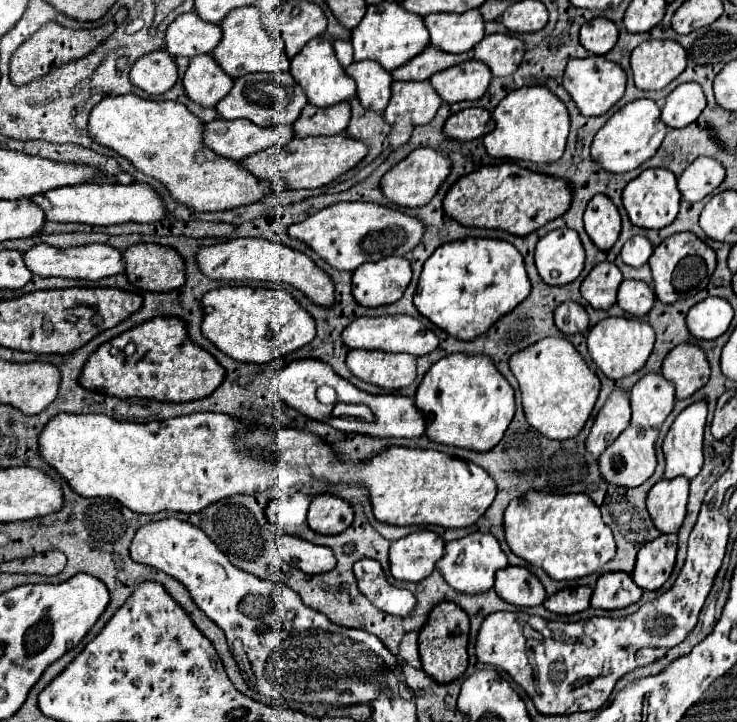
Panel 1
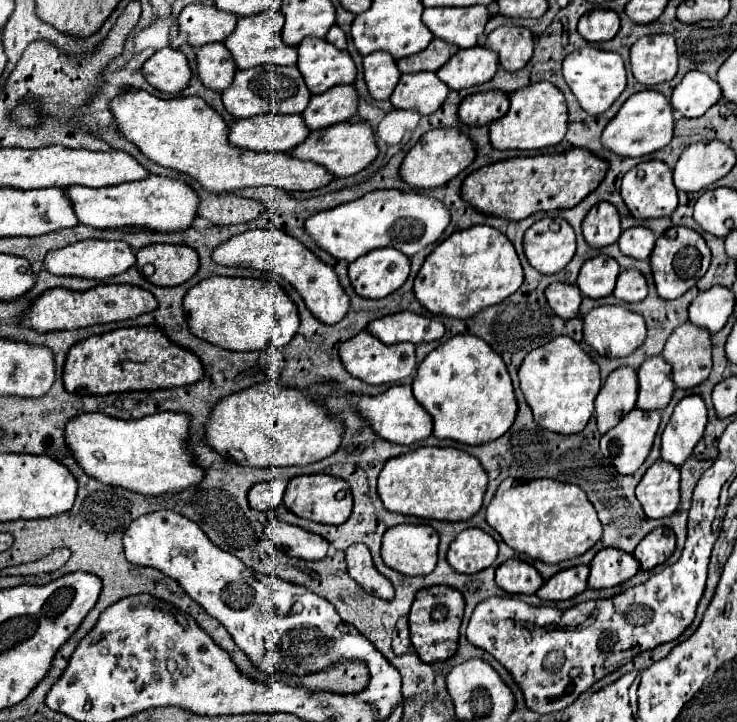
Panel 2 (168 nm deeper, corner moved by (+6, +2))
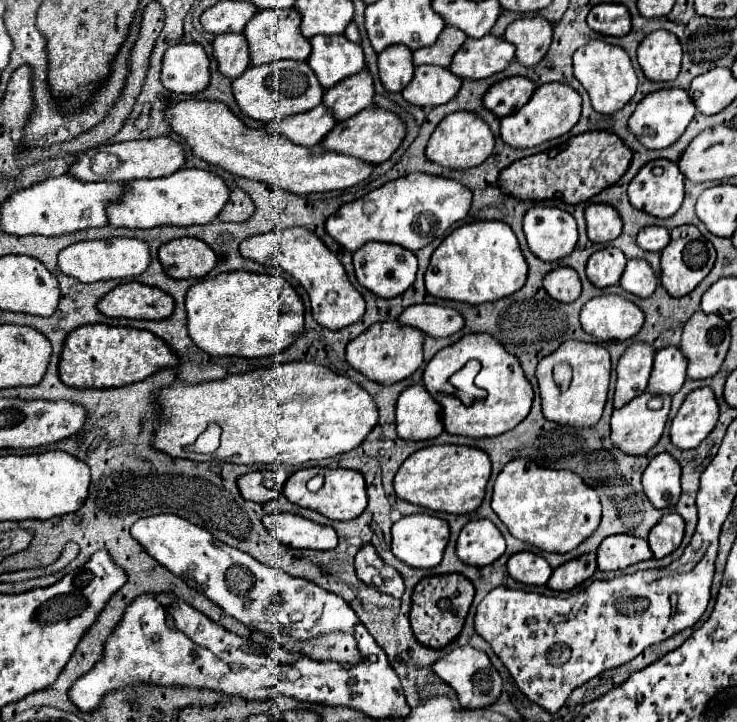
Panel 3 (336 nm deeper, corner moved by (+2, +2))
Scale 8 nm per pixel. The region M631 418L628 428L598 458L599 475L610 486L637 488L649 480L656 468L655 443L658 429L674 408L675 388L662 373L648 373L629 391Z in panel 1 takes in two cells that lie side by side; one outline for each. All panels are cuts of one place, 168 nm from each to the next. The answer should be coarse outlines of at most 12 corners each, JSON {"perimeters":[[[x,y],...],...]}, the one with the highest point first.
{"perimeters":[[[648,373],[629,391],[629,426],[659,429],[675,388]],[[628,426],[598,458],[610,486],[637,488],[656,468],[658,429]]]}

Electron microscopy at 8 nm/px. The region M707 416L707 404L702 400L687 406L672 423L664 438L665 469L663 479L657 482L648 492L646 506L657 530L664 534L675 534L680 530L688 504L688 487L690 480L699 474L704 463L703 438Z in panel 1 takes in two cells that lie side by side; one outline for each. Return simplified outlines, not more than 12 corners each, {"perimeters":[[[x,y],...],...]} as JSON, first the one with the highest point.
{"perimeters":[[[707,404],[687,406],[664,438],[663,479],[693,480],[704,463]],[[662,479],[646,506],[657,530],[680,530],[690,481]]]}

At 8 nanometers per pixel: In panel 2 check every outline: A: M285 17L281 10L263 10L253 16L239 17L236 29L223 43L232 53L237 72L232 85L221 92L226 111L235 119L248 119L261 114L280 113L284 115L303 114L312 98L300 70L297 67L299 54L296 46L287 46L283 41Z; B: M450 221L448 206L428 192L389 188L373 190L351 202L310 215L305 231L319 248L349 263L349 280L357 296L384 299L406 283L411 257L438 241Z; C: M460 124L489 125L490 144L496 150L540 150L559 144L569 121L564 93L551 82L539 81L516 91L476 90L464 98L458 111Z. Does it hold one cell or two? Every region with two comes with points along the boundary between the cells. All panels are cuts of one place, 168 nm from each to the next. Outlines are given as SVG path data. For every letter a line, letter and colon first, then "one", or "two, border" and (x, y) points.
A: two, border (296, 65), (269, 63), (256, 65), (251, 68), (237, 69)
B: two, border (410, 258), (395, 247), (386, 246), (371, 249), (349, 263)
C: two, border (510, 92), (508, 94), (509, 108), (507, 112), (489, 125)

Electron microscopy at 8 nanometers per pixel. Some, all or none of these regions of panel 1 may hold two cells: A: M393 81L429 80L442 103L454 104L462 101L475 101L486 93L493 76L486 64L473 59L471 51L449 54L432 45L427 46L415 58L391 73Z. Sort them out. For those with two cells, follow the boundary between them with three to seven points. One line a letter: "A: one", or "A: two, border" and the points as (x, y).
A: two, border (472, 59), (466, 59), (456, 65), (437, 71), (428, 79)

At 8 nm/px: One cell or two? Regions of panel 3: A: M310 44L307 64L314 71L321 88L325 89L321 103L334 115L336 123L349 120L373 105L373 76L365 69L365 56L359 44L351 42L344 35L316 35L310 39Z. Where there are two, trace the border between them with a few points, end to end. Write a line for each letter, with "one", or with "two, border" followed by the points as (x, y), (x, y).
A: two, border (364, 69), (354, 75), (349, 75), (325, 89)

